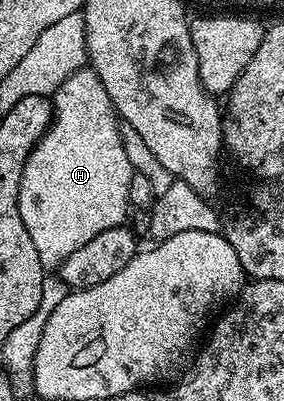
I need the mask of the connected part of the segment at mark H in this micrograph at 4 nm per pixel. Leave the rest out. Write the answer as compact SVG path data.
M90 69L73 73L73 77L66 79L54 93L51 128L33 149L19 190L21 221L25 221L29 237L33 237L37 257L41 257L44 268L58 268L65 257L73 253L73 249L81 249L81 245L85 245L85 241L93 241L97 233L105 233L105 229L113 229L126 220L123 218L129 212L129 181L132 174L123 144L121 123L112 108L109 93L105 93L101 85L101 77Z

